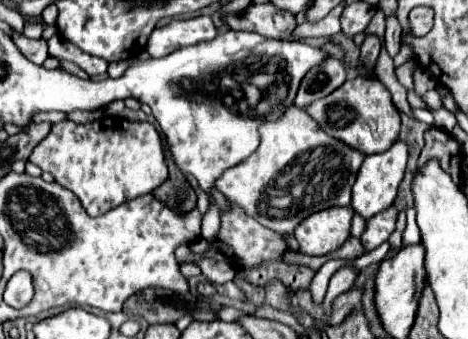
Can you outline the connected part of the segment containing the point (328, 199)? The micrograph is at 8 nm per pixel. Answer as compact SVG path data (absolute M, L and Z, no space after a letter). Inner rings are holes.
M289 106L285 114L277 120L263 122L259 134L261 134L261 144L253 152L253 156L237 164L235 168L229 168L217 180L217 190L223 192L225 198L241 206L249 216L253 216L265 228L281 234L291 234L297 228L297 224L301 224L301 220L305 220L313 212L331 206L349 206L351 186L355 184L357 172L365 158L363 152L357 152L355 148L341 144L341 140L331 138L327 132L319 128L319 124L303 108L297 106Z

